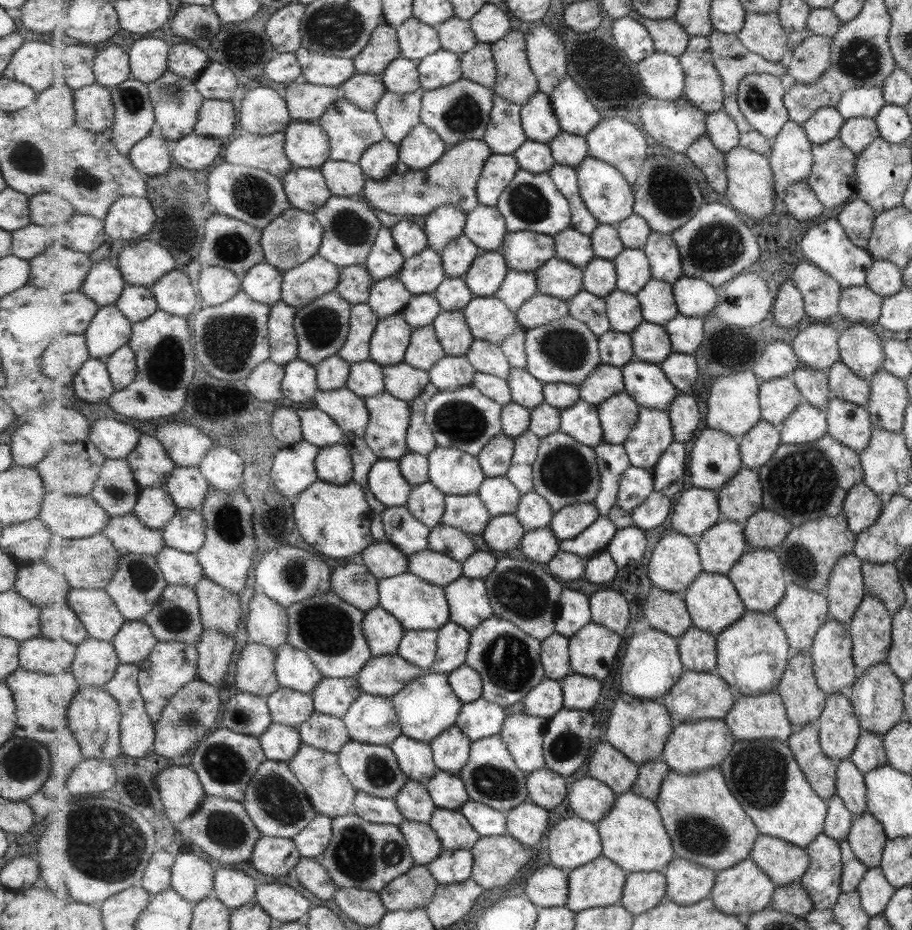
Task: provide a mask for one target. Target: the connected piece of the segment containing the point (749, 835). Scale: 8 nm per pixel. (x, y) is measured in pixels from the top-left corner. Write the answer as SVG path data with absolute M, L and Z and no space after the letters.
M719 766L717 770L714 767L692 774L671 770L664 780L656 805L661 811L676 854L717 872L731 869L749 859L761 835L756 823L731 794Z

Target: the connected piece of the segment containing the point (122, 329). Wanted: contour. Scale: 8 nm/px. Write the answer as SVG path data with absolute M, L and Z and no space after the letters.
M103 305L84 335L92 358L106 360L127 345L132 334L133 322L116 305Z

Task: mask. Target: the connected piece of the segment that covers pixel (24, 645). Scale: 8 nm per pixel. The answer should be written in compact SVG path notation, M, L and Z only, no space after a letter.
M33 637L18 641L18 668L37 674L66 674L77 656L77 645L69 641Z

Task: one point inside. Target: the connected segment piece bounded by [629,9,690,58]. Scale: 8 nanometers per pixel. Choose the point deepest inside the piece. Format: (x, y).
(669, 36)

